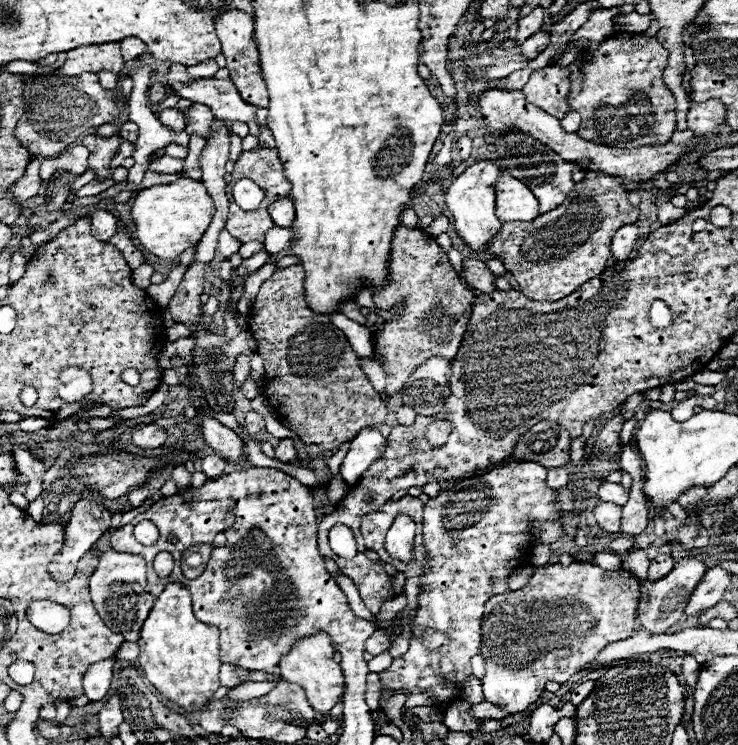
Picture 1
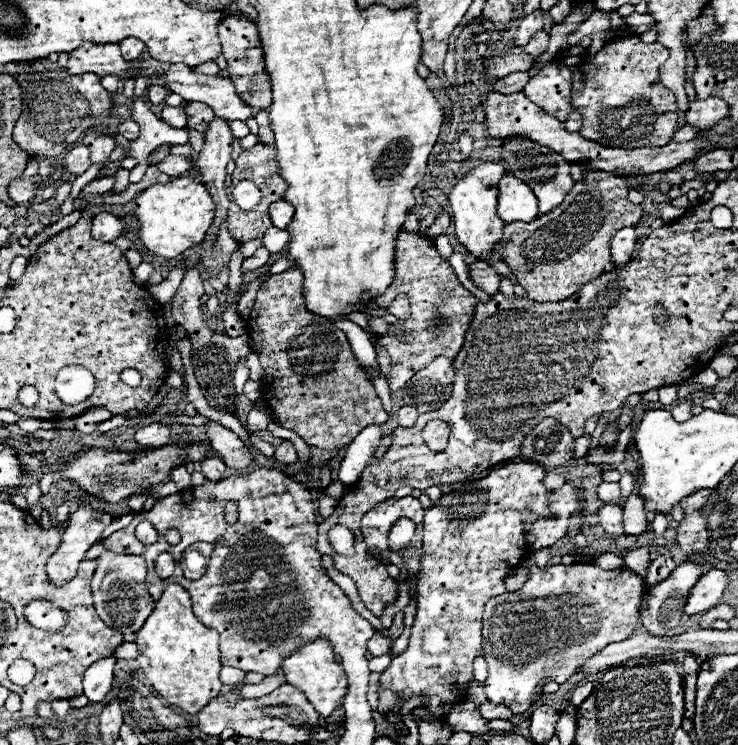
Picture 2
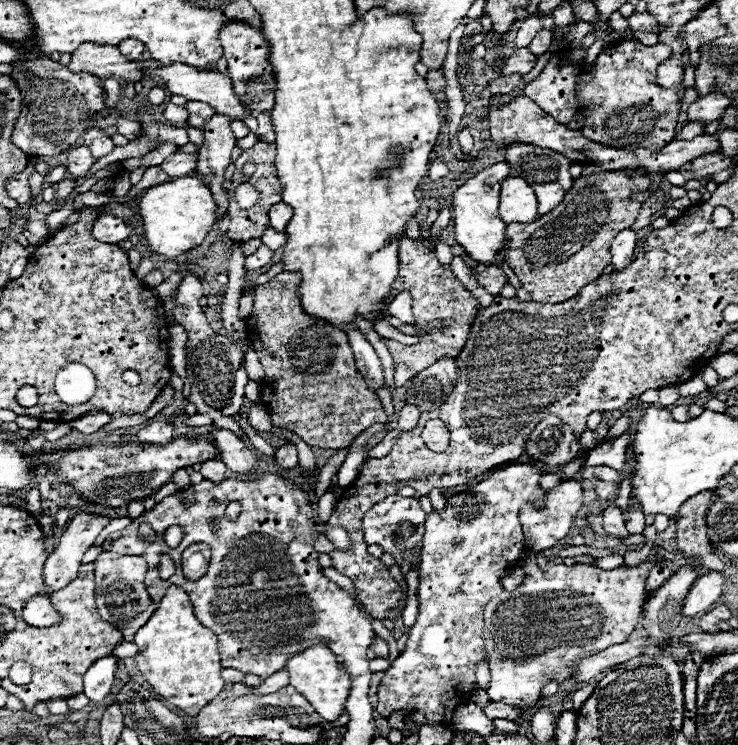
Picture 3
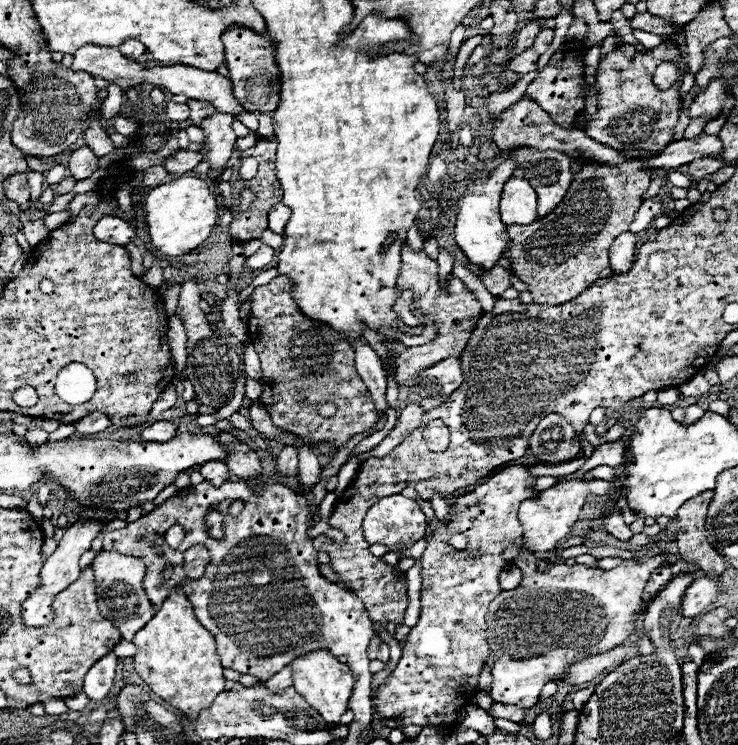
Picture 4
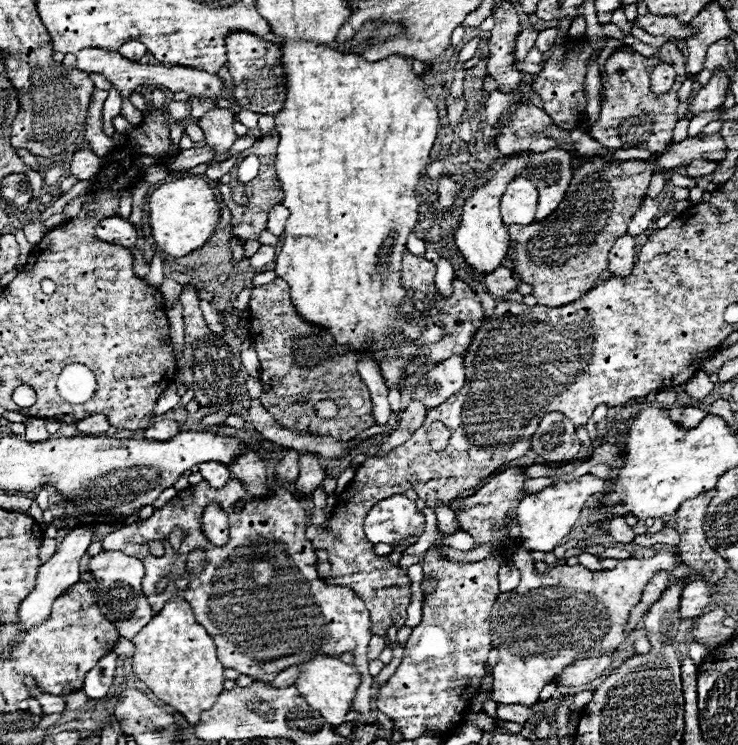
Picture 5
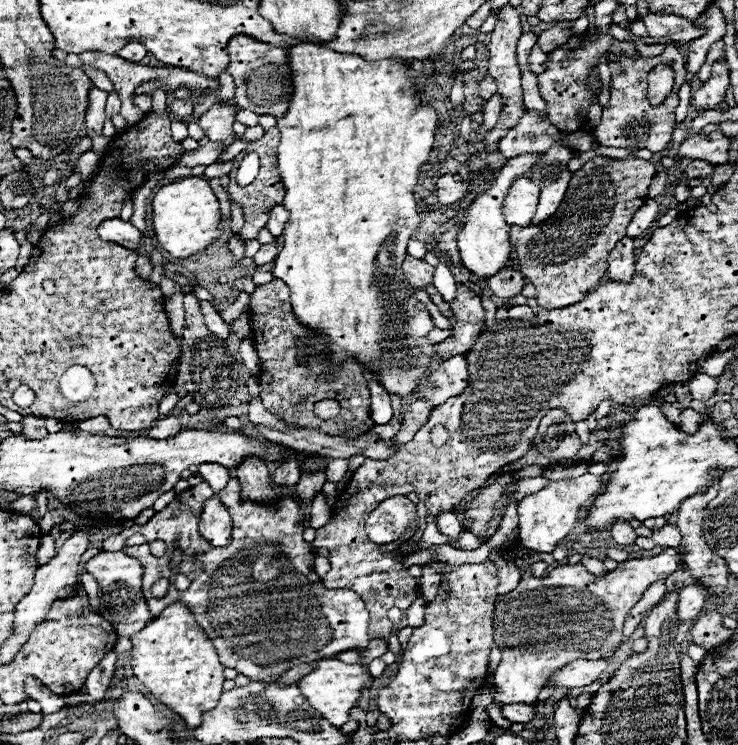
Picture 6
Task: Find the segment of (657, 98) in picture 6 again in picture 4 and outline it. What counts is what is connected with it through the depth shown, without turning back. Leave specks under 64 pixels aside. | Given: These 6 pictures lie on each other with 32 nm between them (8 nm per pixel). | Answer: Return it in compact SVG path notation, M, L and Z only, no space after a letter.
M662 62L662 64L656 68L656 72L654 72L654 76L652 76L652 82L654 82L654 86L656 86L658 90L668 90L668 88L674 86L676 78L678 78L678 70L676 70L674 62Z

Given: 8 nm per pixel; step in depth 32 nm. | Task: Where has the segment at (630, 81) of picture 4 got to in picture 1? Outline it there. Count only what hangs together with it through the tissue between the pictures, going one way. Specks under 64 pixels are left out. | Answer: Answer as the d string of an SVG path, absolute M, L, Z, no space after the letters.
M634 32L614 34L612 38L604 40L598 50L584 52L580 60L576 60L576 64L568 66L572 76L568 104L582 116L582 126L578 134L584 140L608 144L614 148L638 148L640 144L668 144L672 134L676 132L676 100L662 82L662 70L666 66L666 60L668 50L660 42L646 40L642 34Z

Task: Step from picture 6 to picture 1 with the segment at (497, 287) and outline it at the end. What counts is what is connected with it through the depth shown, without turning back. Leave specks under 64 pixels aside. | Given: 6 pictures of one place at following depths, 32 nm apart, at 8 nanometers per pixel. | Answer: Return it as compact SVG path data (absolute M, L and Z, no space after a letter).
M464 260L464 276L480 292L490 294L496 290L496 276L482 260Z

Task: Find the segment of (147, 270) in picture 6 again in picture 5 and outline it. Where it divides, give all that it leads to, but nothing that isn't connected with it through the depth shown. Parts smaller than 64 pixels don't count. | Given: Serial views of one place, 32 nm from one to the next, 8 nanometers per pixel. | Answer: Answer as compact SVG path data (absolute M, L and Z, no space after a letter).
M132 248L132 252L134 252L134 272L136 272L136 276L138 278L146 278L146 274L148 274L148 270L150 270L150 264L146 264L146 260L144 260L144 256L136 250L136 248Z

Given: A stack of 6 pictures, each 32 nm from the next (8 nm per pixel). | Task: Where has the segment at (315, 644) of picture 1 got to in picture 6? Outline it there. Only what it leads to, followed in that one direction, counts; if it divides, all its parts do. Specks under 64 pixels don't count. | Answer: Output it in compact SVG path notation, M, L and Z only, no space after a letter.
M336 658L320 660L318 668L300 680L300 690L308 698L310 706L316 708L336 728L342 728L350 720L350 710L360 700L362 690L372 688L372 686L380 686L380 680L374 678L368 672L368 668L360 664L344 664Z

